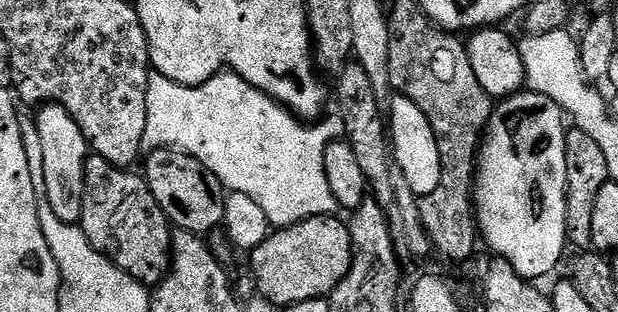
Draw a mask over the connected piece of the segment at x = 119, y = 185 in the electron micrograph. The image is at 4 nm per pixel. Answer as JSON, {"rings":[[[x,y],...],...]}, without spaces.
{"rings":[[[89,154],[85,161],[85,193],[78,225],[86,233],[90,245],[118,269],[139,283],[155,285],[164,280],[172,266],[174,228],[163,209],[156,206],[148,180],[134,172],[115,167],[98,154]]]}

